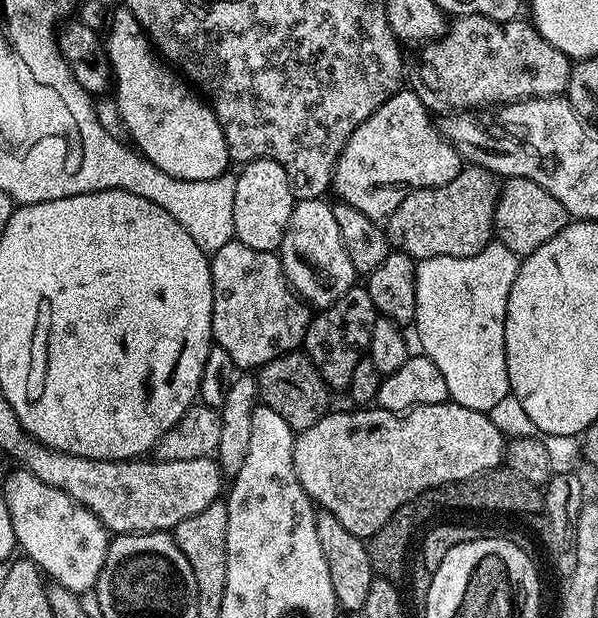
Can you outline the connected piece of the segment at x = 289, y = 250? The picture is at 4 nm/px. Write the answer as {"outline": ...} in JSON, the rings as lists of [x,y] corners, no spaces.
{"outline":[[[325,199],[297,201],[279,250],[289,288],[317,311],[334,305],[349,289],[354,288],[356,281],[353,280],[359,277],[333,214],[333,205],[327,202]]]}

